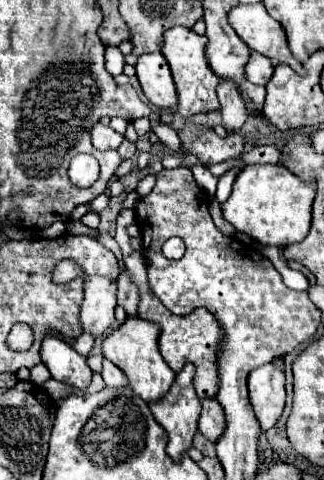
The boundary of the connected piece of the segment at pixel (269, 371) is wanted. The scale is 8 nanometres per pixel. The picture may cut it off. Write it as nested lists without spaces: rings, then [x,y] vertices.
[[[273,364],[251,370],[247,378],[249,402],[261,430],[269,430],[279,420],[285,406],[285,374]]]

